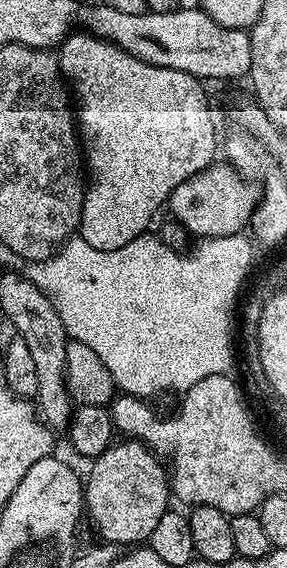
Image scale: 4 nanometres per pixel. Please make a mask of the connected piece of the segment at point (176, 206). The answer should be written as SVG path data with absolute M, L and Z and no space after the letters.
M217 163L196 173L191 179L179 183L171 191L167 209L173 212L172 220L181 226L186 234L194 238L226 237L241 233L252 222L253 209L257 206L259 193L256 188L245 189L246 182L228 164Z

